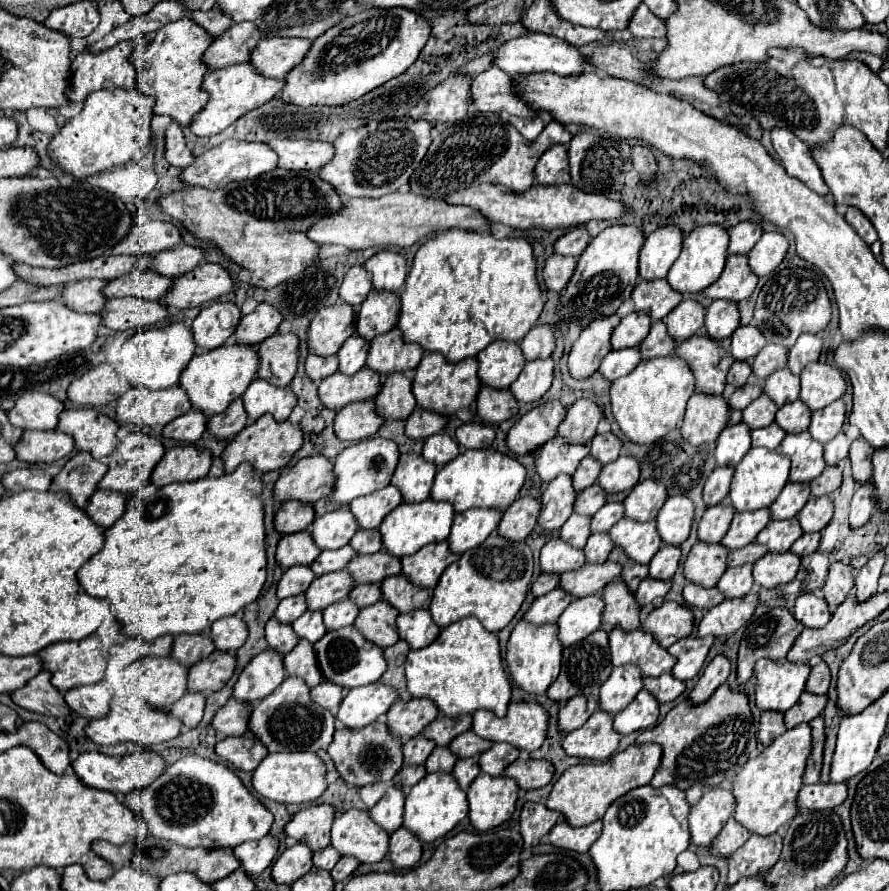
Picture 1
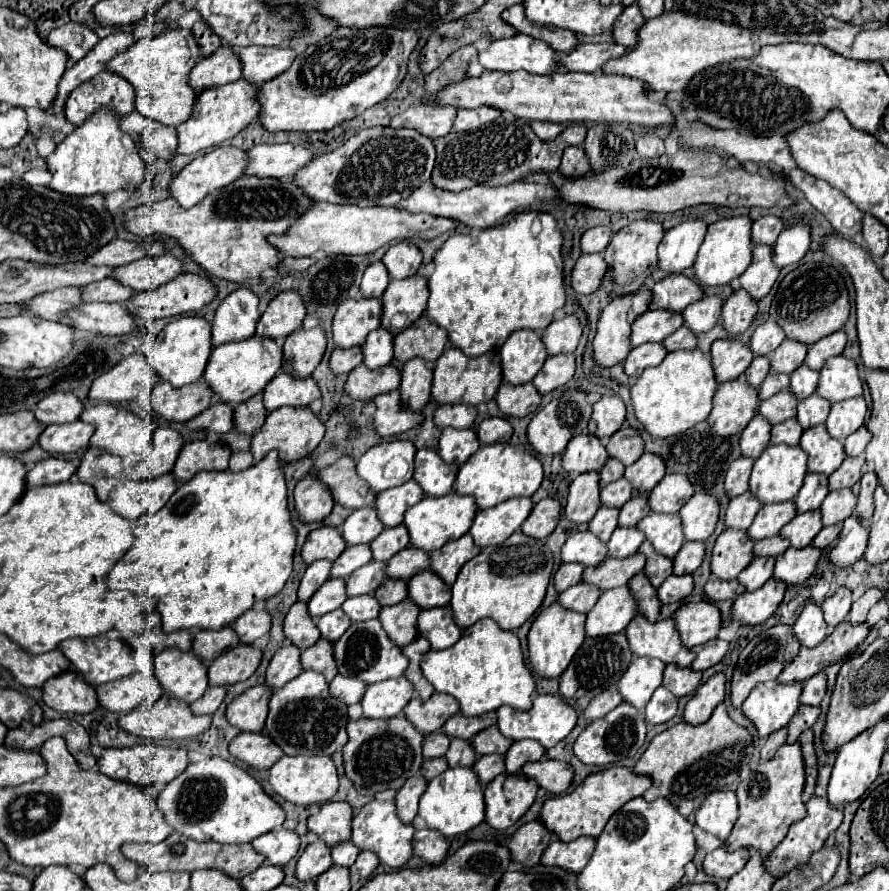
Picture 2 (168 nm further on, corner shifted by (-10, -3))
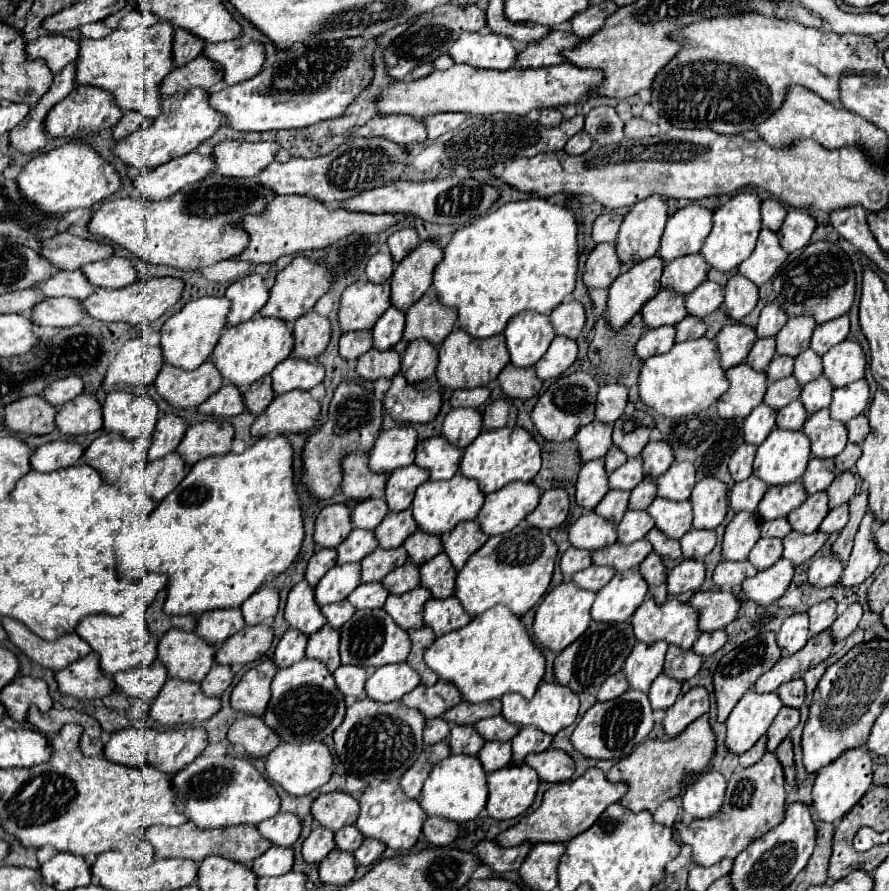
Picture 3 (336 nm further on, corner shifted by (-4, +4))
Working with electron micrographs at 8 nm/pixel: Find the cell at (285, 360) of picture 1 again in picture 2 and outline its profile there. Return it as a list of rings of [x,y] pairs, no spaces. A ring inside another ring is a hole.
[[[313,328],[313,330],[295,330],[285,338],[283,344],[283,358],[291,364],[293,372],[299,378],[311,376],[313,368],[321,362],[323,352],[327,346],[327,338],[323,328]]]

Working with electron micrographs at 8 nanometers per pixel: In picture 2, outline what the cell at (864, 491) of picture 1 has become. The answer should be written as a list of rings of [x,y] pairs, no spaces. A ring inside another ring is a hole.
[[[851,514],[843,522],[839,542],[835,544],[835,548],[829,554],[831,562],[835,566],[851,566],[853,562],[857,562],[865,554],[867,532],[869,532],[869,526],[865,522],[861,522],[859,516]]]

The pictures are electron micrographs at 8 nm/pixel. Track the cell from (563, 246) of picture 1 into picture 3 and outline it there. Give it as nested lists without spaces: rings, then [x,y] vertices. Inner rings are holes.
[[[605,211],[601,217],[597,217],[595,225],[593,225],[593,241],[595,243],[603,243],[603,241],[617,241],[617,233],[619,227],[623,223],[623,215],[619,213],[609,213]]]

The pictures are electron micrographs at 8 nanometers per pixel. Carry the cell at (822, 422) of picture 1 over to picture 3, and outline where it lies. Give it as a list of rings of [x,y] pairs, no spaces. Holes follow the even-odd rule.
[[[859,379],[857,383],[835,389],[833,403],[829,409],[833,419],[847,423],[851,417],[861,415],[867,403],[869,403],[869,383],[865,379]]]

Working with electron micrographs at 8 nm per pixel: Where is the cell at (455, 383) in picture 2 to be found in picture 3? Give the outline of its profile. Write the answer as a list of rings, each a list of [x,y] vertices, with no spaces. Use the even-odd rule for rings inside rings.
[[[455,329],[439,347],[437,381],[445,389],[483,387],[489,381],[497,379],[497,375],[507,363],[509,363],[509,351],[503,333],[499,333],[497,337],[489,337],[485,341],[477,341],[475,337],[469,337],[469,333],[465,333],[463,329]]]

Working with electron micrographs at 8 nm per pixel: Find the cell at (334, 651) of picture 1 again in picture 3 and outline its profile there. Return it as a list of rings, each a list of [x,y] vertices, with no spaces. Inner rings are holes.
[[[359,609],[355,611],[355,617],[349,619],[341,627],[341,661],[377,669],[387,663],[399,663],[405,661],[411,651],[411,639],[405,629],[401,629],[383,609]]]

